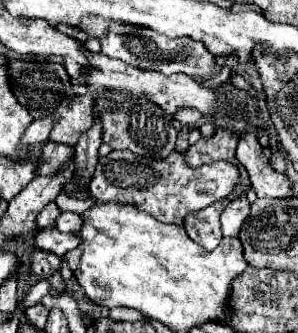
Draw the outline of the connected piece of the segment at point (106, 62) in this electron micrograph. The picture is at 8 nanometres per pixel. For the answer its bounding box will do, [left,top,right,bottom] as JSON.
[63,49,217,115]

